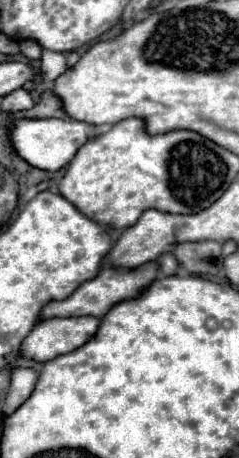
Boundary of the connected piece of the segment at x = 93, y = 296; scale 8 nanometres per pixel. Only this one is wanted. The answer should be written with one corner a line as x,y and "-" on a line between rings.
154,261
134,267
134,269
104,267
96,279
82,283
70,297
62,299
62,301
50,301
48,305
44,305
38,319
44,321
44,319
52,319
52,317
80,317
80,315
102,317
106,313
106,309
110,309
110,305
114,305
114,301
122,301
122,297
134,297
134,293
138,293
138,289
142,289
142,285
150,285
150,281
154,281
154,277
158,277
158,265

